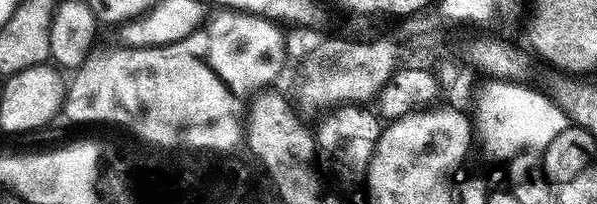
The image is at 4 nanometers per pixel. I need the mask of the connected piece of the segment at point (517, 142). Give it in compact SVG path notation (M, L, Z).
M494 80L486 89L479 91L476 96L478 102L478 120L476 116L476 132L482 135L482 144L486 152L494 160L509 161L515 153L523 148L536 147L545 149L562 130L568 125L568 117L561 106L558 105L549 95L537 92L529 88L526 82L515 82L512 80Z

